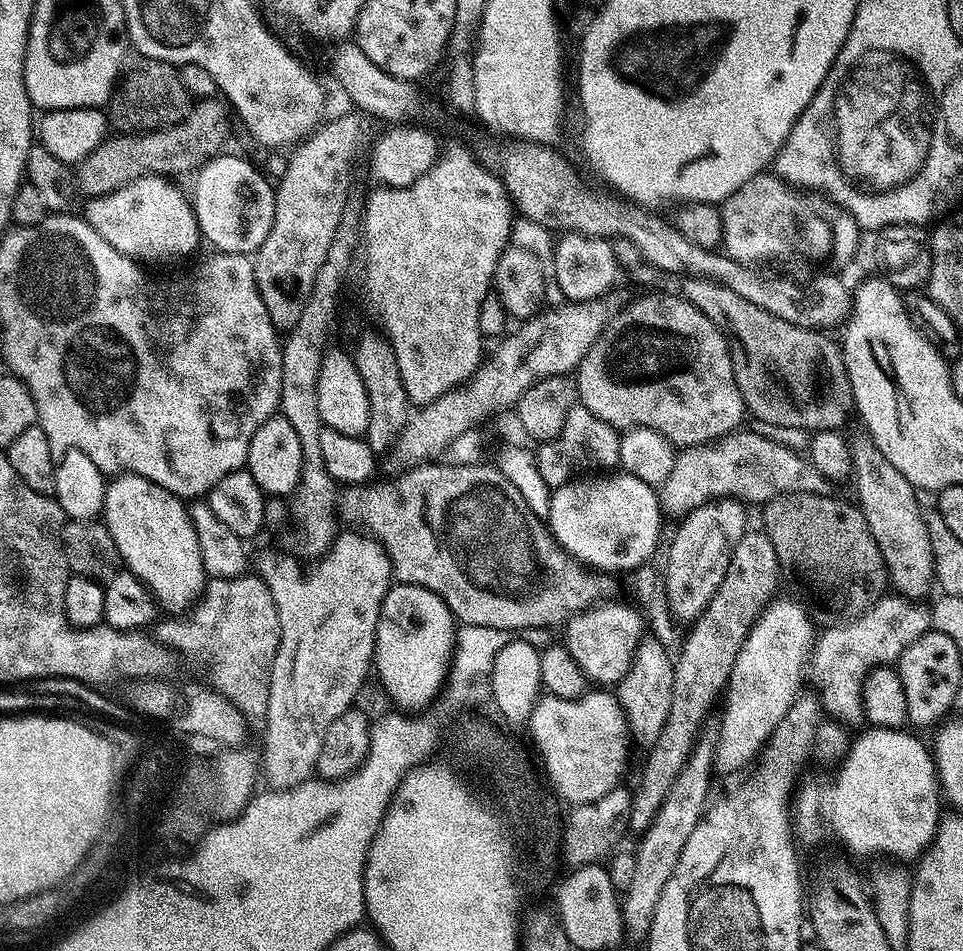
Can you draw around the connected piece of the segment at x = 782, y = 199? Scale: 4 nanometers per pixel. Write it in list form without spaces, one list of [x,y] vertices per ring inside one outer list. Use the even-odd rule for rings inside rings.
[[[765,170],[760,175],[750,178],[746,186],[734,190],[730,198],[726,198],[720,208],[720,217],[722,218],[722,230],[724,234],[723,251],[731,260],[737,260],[743,264],[753,266],[759,265],[760,260],[772,260],[775,256],[784,256],[792,248],[792,243],[797,243],[798,233],[802,228],[802,219],[800,220],[800,211],[804,208],[805,193],[801,189],[793,188],[785,180]]]

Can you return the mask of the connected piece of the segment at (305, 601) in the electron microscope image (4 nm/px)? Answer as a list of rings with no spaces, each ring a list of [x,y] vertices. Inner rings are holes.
[[[360,530],[344,531],[337,535],[327,556],[313,563],[309,572],[304,572],[305,565],[287,551],[254,556],[255,575],[266,582],[280,619],[280,645],[270,674],[268,715],[262,724],[262,776],[268,779],[267,787],[272,790],[297,788],[313,779],[326,730],[330,730],[334,718],[342,718],[345,710],[357,703],[356,695],[374,668],[376,627],[382,602],[394,583],[392,563],[384,547],[371,536]]]

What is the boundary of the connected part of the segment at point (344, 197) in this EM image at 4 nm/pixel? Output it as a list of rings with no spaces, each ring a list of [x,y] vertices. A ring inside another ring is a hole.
[[[351,111],[333,120],[325,119],[311,136],[295,145],[286,174],[275,185],[274,226],[252,260],[262,302],[270,310],[304,308],[314,290],[318,270],[327,261],[339,219],[350,203],[348,191],[352,188],[356,159],[363,152],[365,155],[374,140],[373,121],[359,111]]]

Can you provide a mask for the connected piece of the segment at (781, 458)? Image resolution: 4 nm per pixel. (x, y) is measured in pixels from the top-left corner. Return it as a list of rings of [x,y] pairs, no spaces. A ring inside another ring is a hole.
[[[737,430],[711,444],[699,444],[676,453],[670,478],[659,485],[660,511],[665,517],[683,518],[698,506],[712,500],[734,499],[745,505],[763,506],[787,492],[813,492],[829,495],[830,481],[803,455],[763,436],[760,432]]]

